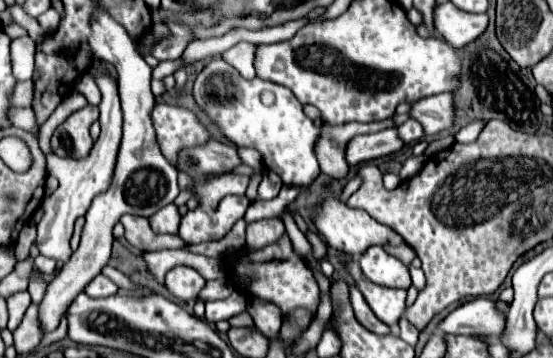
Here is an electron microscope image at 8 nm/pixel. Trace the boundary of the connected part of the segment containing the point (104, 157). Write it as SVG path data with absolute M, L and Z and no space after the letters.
M92 65L88 69L88 73L94 77L94 81L102 93L102 101L98 105L102 133L100 133L98 141L94 143L90 155L84 159L66 159L66 157L58 157L56 153L46 153L48 175L58 177L60 187L50 197L46 197L40 205L42 217L38 221L38 235L36 235L34 243L44 257L52 257L56 261L70 259L70 255L72 255L70 237L74 231L74 221L88 211L88 207L96 195L110 189L110 181L114 177L116 157L118 157L118 149L120 149L120 141L122 141L122 109L120 109L116 79L108 71L100 71L96 65Z

